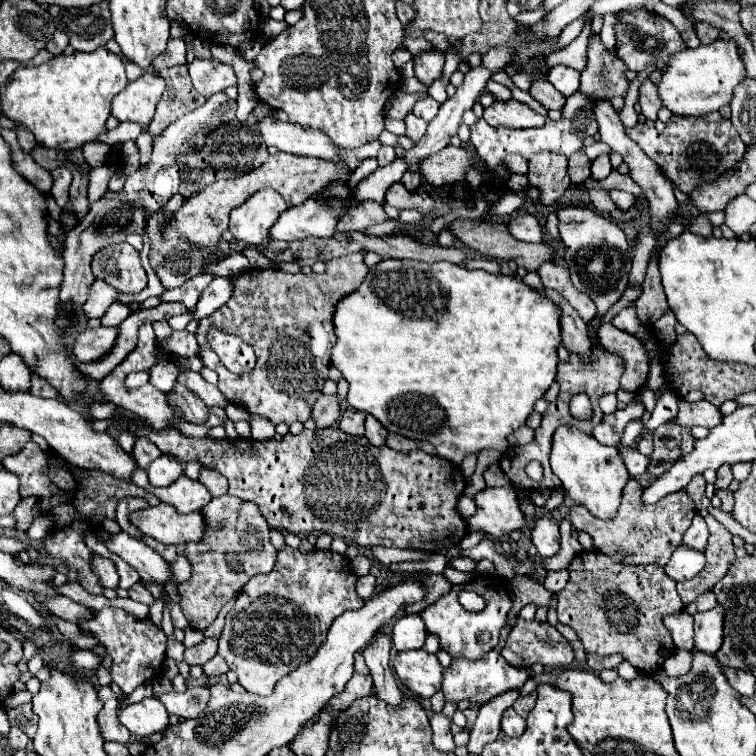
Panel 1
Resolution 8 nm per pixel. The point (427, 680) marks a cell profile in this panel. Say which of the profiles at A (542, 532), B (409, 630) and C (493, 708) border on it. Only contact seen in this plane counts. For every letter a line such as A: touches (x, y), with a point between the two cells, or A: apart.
A: apart
B: touches (410, 649)
C: apart

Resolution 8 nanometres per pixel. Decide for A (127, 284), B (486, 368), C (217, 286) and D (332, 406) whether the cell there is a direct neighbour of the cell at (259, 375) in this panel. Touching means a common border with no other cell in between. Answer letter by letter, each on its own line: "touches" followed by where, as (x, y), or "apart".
A: apart
B: touches (334, 314)
C: touches (224, 304)
D: touches (313, 405)

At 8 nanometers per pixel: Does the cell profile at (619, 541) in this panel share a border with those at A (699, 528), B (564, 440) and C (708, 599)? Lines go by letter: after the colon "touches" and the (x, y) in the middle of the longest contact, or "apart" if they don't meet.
A: touches (689, 527)
B: touches (599, 517)
C: apart

